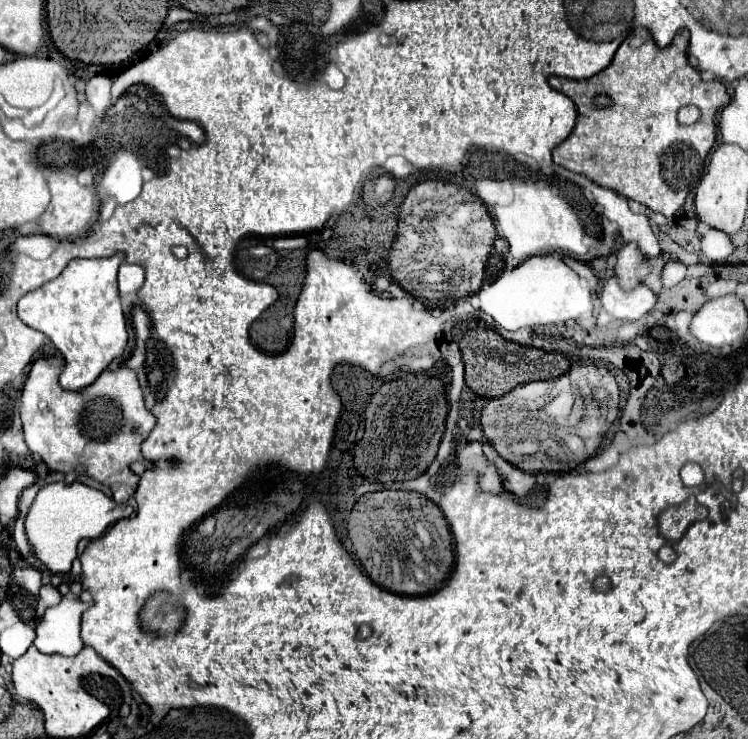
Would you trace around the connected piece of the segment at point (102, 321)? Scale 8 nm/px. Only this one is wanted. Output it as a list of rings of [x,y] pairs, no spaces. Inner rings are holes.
[[[123,253],[105,259],[75,259],[57,279],[19,301],[19,319],[31,329],[45,333],[63,353],[65,369],[59,377],[63,389],[79,391],[91,385],[125,351],[127,329],[117,289],[117,269],[123,259]]]

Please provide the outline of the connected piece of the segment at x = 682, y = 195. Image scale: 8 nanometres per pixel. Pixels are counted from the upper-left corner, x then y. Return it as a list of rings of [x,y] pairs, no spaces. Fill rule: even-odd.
[[[639,27],[627,35],[627,39],[617,49],[611,65],[601,73],[585,79],[571,81],[565,77],[549,77],[549,85],[567,95],[577,107],[577,123],[573,137],[577,137],[577,147],[571,147],[571,139],[565,145],[559,145],[561,155],[553,151],[553,161],[589,177],[601,187],[613,189],[619,195],[647,205],[651,211],[663,213],[665,217],[675,217],[683,207],[691,189],[701,181],[705,159],[715,145],[715,113],[731,101],[725,85],[721,81],[705,83],[699,77],[699,71],[693,69],[687,61],[689,31],[681,29],[669,47],[661,49],[655,45],[651,33],[645,27]],[[683,105],[697,105],[701,109],[701,119],[693,125],[681,125],[677,121],[677,111]]]

